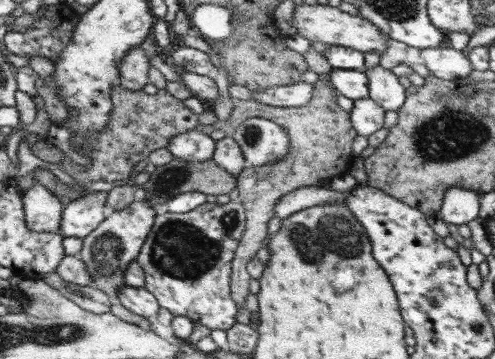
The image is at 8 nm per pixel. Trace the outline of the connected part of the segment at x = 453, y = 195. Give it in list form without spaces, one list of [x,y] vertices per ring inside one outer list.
[[[450,187],[443,193],[441,205],[437,216],[443,222],[452,224],[466,224],[477,217],[479,211],[479,194],[472,190],[462,190],[458,187]]]

